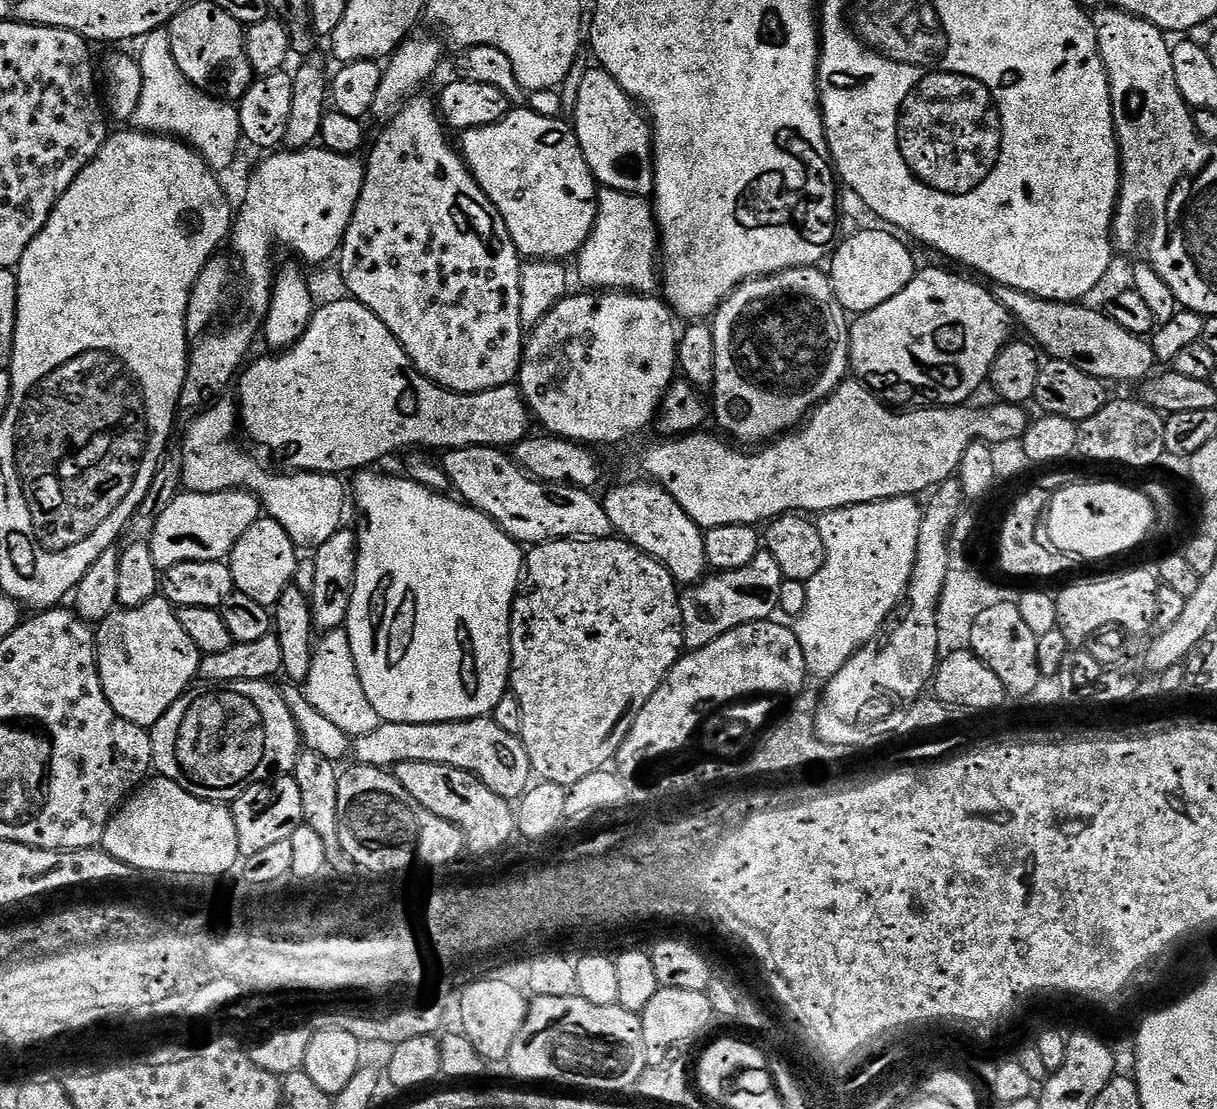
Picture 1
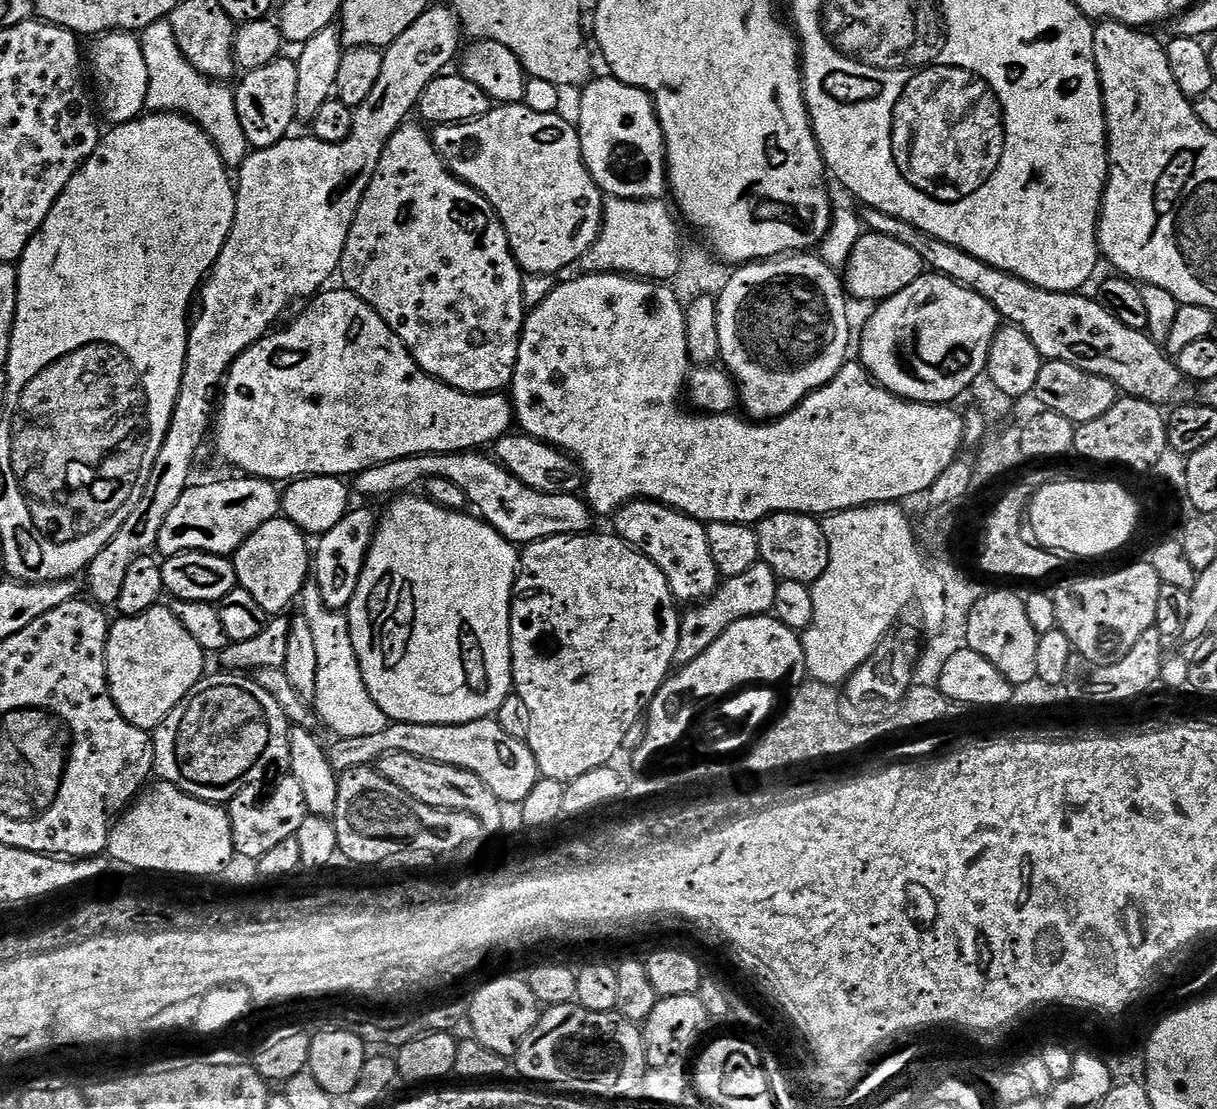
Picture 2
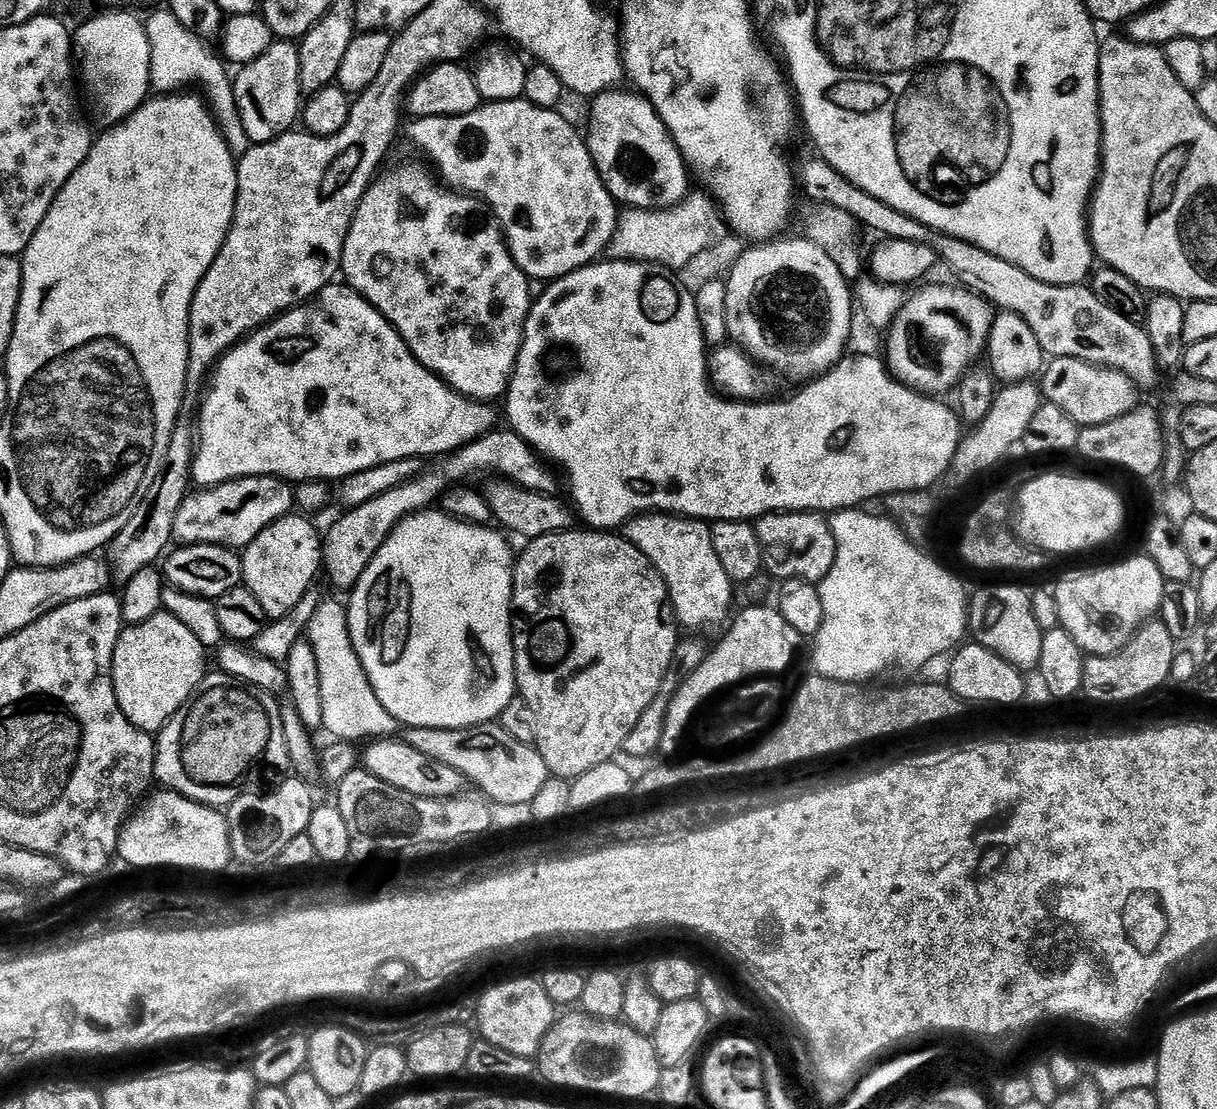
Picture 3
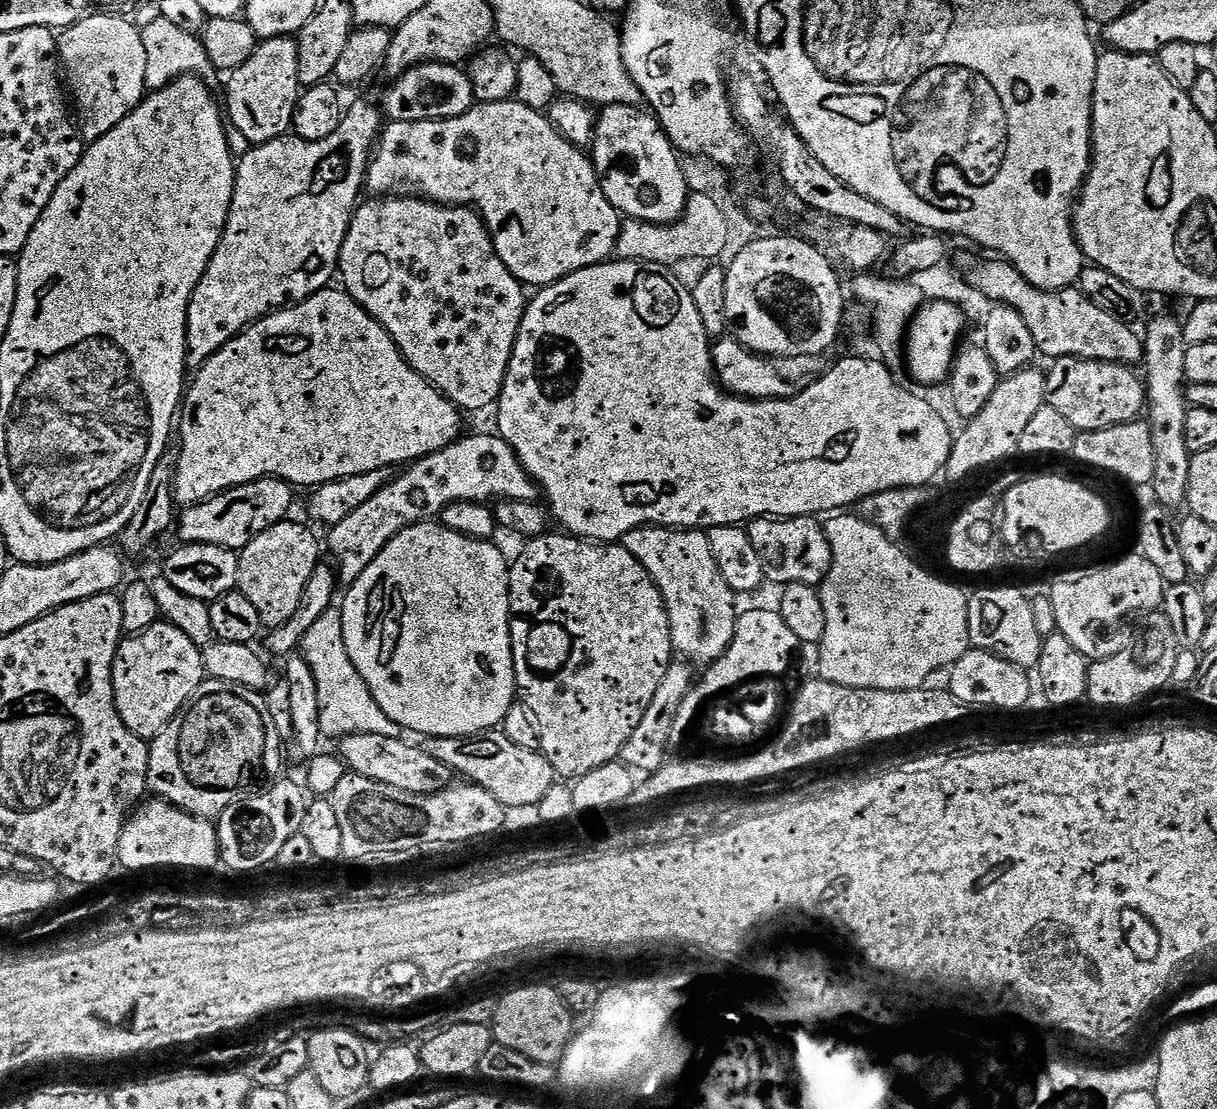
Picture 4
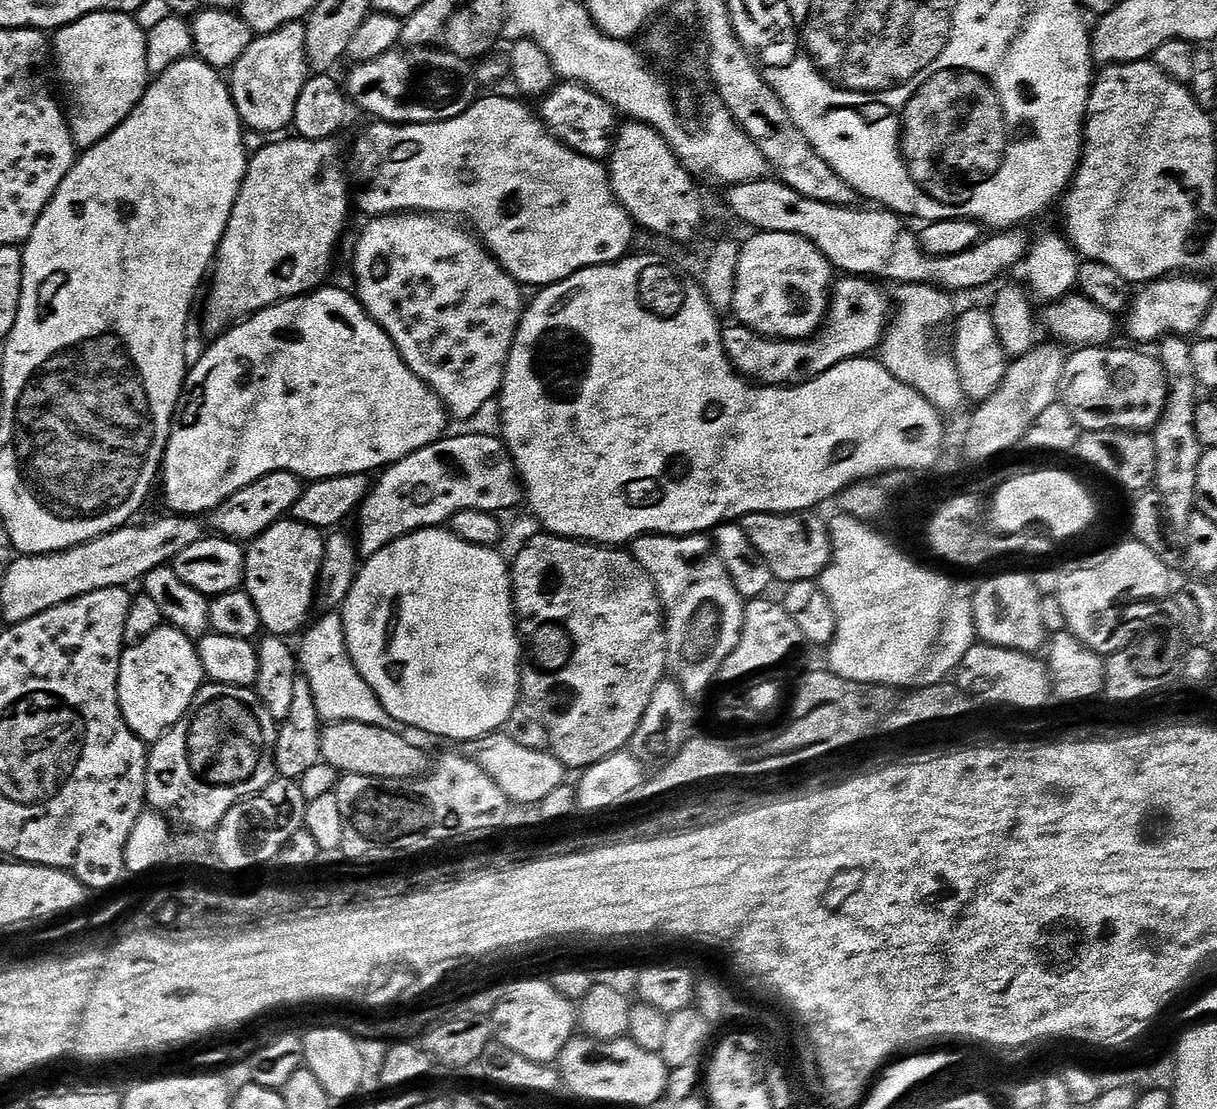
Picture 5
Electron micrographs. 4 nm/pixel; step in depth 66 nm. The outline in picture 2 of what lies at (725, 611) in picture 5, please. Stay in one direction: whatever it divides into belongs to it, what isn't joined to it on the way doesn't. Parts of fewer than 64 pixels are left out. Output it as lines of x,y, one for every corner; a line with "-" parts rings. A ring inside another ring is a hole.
630,500
621,504
615,520
615,535
637,548
658,566
658,570
662,570
662,574
666,574
666,582
677,601
703,602
715,594
722,577
714,566
708,530
701,521
693,520
658,500

